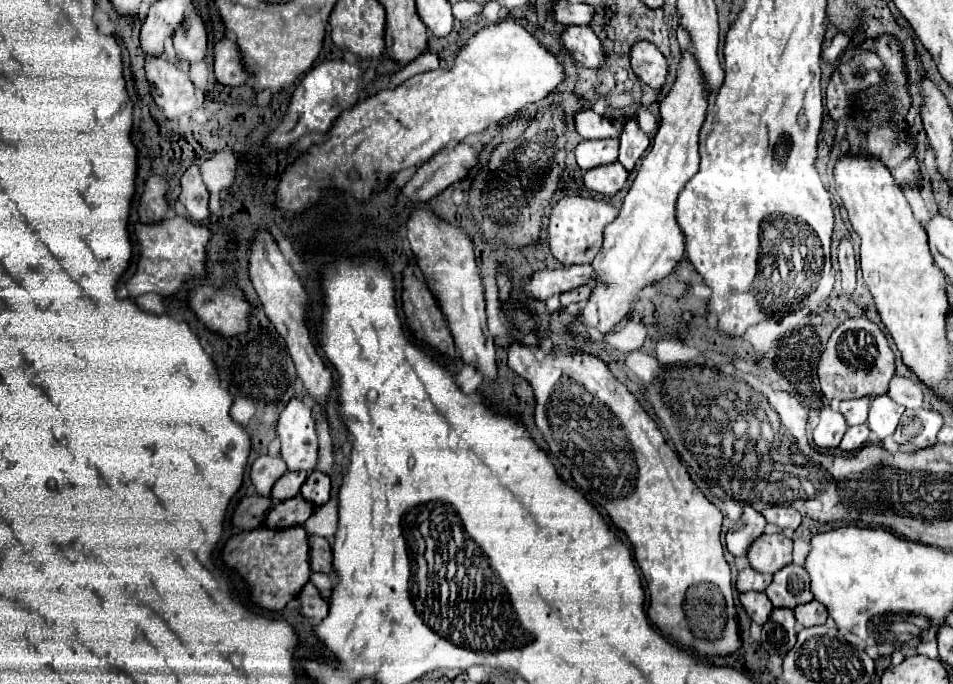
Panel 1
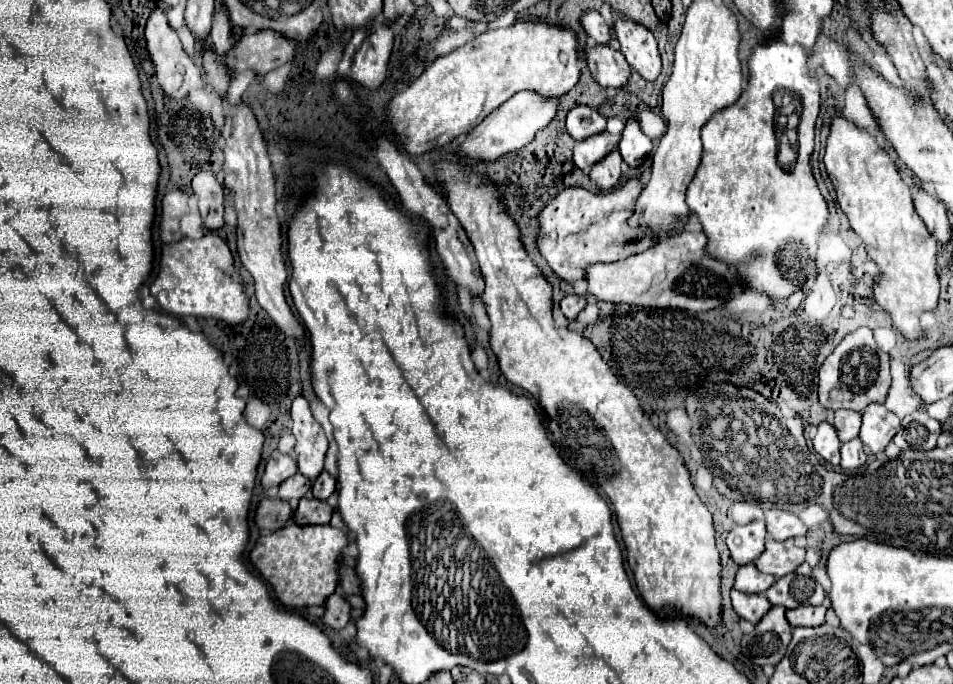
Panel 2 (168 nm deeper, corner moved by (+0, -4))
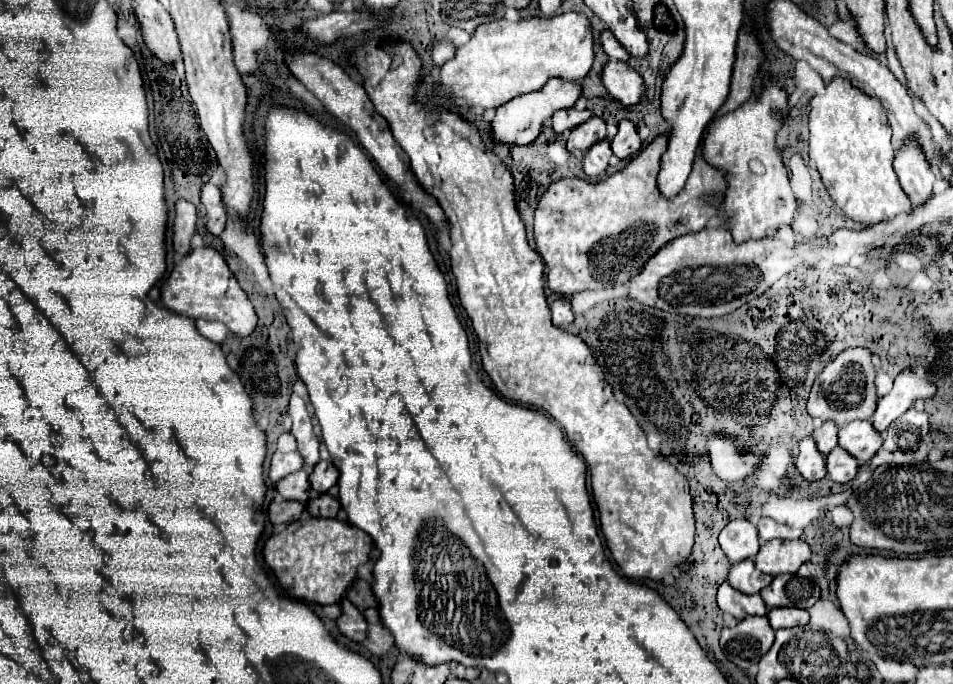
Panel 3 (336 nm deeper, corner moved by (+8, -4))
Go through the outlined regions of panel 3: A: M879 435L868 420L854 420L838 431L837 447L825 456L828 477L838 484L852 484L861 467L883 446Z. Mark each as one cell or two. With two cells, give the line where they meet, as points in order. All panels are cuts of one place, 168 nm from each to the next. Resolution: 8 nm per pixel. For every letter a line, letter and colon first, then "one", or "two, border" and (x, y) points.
A: two, border (837, 447), (840, 447), (849, 454), (860, 467)

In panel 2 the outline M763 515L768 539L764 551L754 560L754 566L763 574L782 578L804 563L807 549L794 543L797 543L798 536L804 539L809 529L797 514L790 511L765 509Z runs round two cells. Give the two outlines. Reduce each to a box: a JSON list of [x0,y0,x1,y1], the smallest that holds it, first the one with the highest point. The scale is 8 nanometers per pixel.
[[763,509,808,541],[754,537,807,579]]

